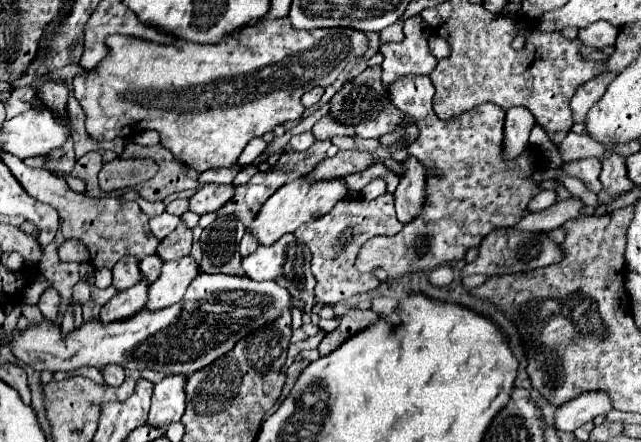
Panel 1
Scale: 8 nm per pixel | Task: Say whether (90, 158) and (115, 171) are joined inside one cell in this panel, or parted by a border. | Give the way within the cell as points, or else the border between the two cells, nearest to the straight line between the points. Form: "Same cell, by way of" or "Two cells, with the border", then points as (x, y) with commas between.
Two cells, with the border (104, 164), (98, 174), (98, 184), (99, 187), (106, 192)

